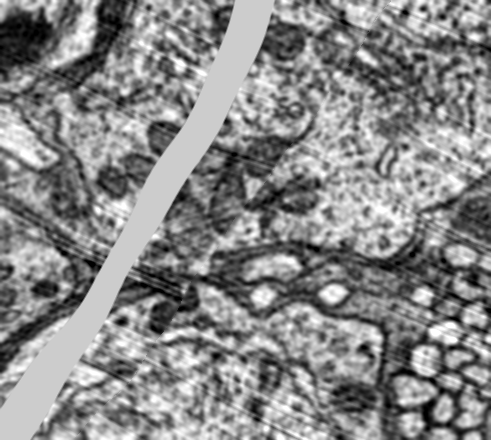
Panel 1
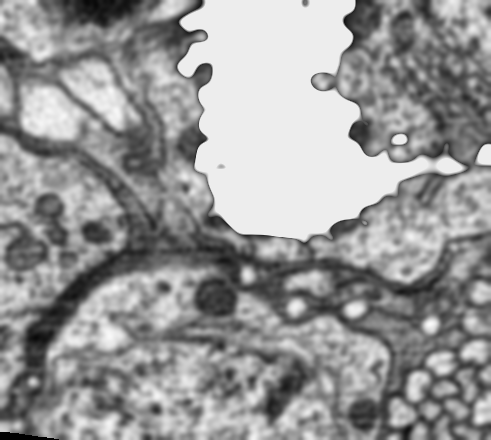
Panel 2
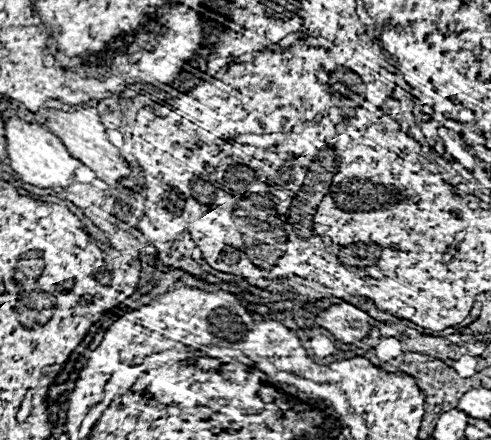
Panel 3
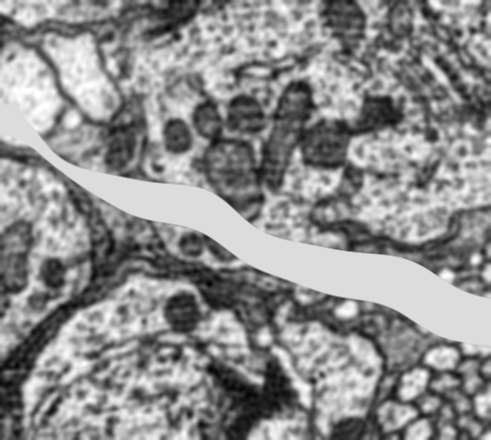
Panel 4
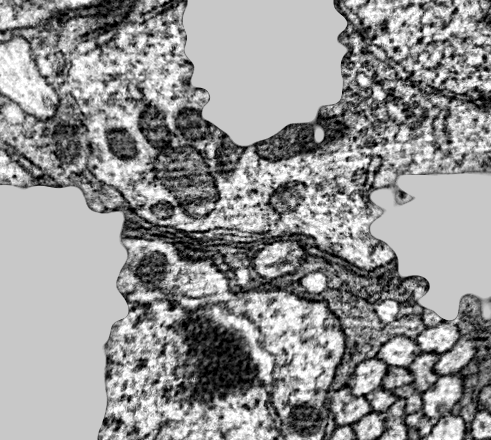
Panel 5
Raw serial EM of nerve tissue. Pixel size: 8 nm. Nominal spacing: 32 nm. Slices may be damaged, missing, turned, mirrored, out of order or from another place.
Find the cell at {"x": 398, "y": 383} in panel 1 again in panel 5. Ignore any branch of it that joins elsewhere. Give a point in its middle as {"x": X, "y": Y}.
{"x": 347, "y": 409}

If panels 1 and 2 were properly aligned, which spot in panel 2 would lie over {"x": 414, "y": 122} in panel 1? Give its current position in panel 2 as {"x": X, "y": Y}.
{"x": 468, "y": 152}

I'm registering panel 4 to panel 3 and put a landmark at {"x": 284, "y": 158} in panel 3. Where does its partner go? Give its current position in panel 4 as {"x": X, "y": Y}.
{"x": 288, "y": 89}

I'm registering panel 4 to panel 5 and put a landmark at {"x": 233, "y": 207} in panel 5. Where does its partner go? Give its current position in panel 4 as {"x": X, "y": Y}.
{"x": 275, "y": 214}

